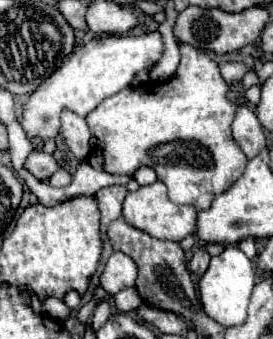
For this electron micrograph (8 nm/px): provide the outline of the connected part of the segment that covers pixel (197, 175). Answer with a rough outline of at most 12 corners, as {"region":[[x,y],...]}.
{"region":[[180,44],[168,82],[86,122],[106,172],[150,166],[206,210],[242,176],[216,62]]}

